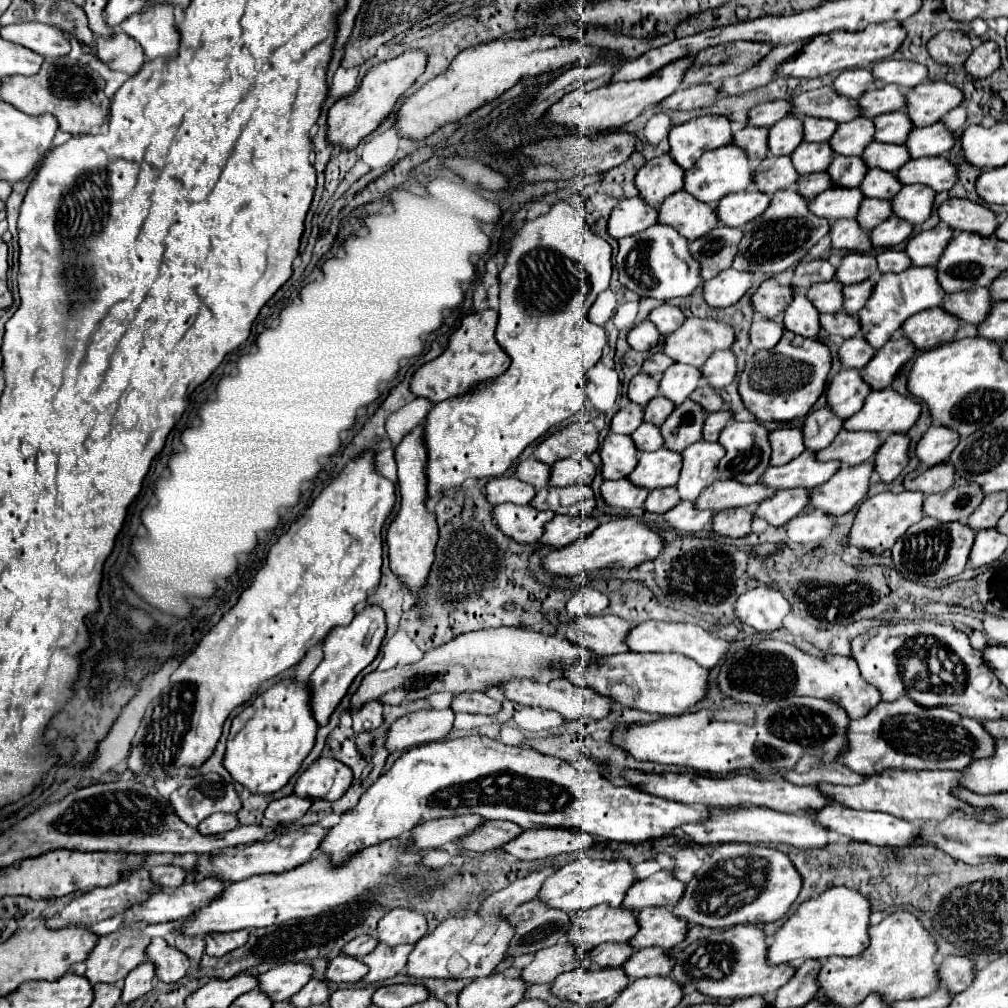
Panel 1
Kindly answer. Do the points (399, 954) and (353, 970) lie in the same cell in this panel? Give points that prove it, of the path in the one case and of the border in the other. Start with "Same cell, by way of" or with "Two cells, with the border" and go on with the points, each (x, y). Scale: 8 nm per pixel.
Two cells, with the border (359, 985), (360, 980), (366, 975), (367, 970), (366, 965), (362, 964), (362, 961), (360, 959)

